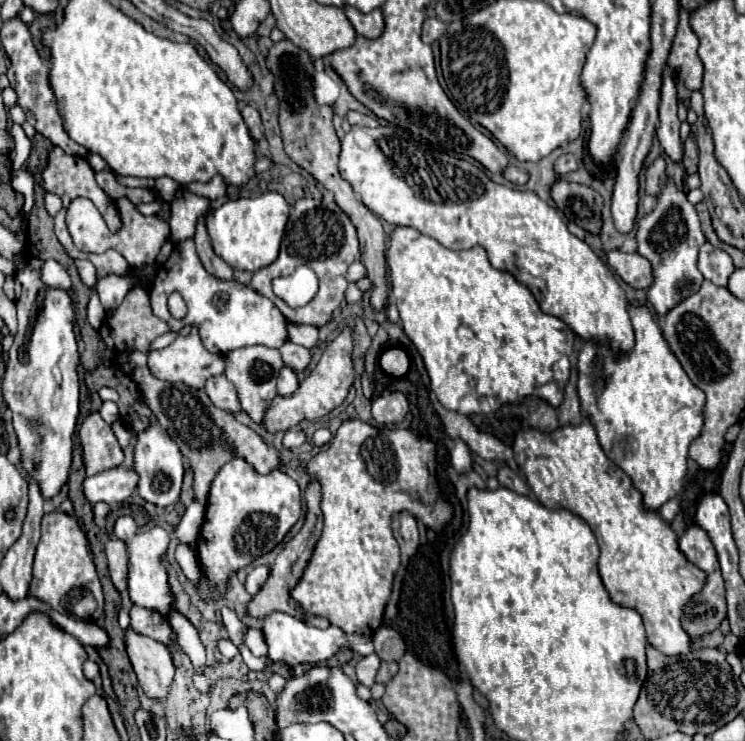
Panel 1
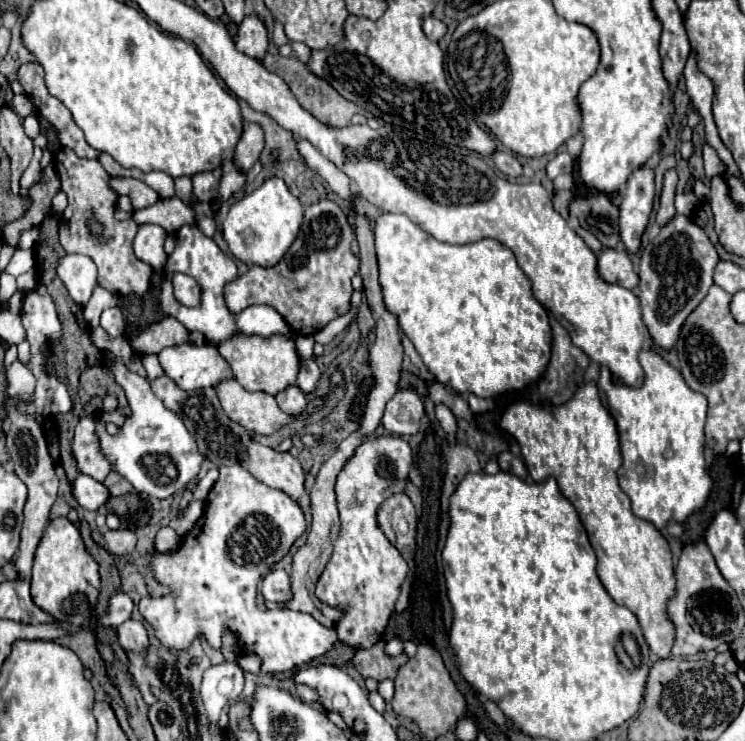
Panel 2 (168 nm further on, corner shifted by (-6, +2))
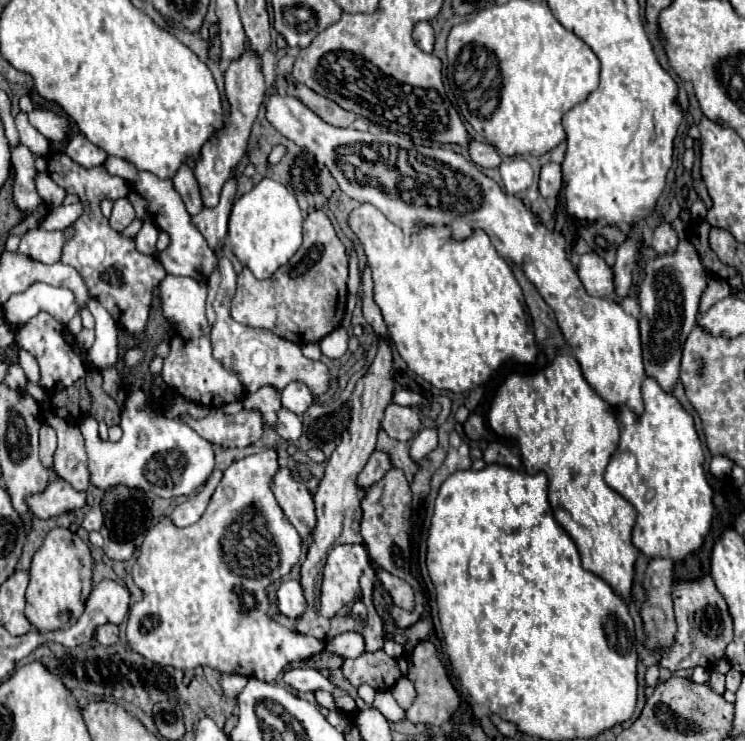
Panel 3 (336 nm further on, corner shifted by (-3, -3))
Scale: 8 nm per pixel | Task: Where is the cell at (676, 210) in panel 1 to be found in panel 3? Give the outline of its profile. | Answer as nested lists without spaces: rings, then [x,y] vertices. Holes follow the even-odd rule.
[[[679,240],[673,254],[659,254],[647,258],[645,276],[639,288],[639,328],[643,344],[645,374],[655,378],[663,390],[671,392],[679,378],[679,360],[685,338],[697,322],[697,310],[701,294],[707,288],[709,272],[697,254],[697,248],[687,240]]]

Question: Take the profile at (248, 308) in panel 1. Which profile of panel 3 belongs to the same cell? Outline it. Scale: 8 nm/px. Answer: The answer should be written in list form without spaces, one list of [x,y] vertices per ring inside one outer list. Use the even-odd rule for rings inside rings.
[[[109,156],[103,166],[107,168],[109,174],[125,178],[125,182],[149,202],[149,212],[153,212],[153,222],[157,224],[157,228],[161,228],[161,230],[165,230],[169,234],[171,244],[169,244],[167,250],[163,250],[159,254],[159,262],[163,264],[163,268],[169,274],[191,276],[191,278],[205,284],[209,274],[213,274],[213,270],[217,268],[217,254],[213,250],[209,250],[209,244],[205,242],[201,232],[191,224],[191,216],[185,210],[183,200],[175,192],[171,180],[161,180],[151,172],[139,172],[139,170],[135,170],[133,164],[129,164],[129,162],[121,160],[121,158],[115,158],[115,156]]]

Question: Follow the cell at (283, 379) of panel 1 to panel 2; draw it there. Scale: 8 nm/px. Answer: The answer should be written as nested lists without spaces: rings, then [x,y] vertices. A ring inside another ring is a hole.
[[[292,387],[292,389],[286,389],[284,393],[278,393],[278,395],[276,395],[276,401],[278,401],[280,409],[282,409],[284,413],[288,413],[288,415],[298,415],[298,413],[302,413],[304,407],[306,407],[306,403],[308,403],[308,401],[306,401],[306,395],[300,393],[298,387]]]

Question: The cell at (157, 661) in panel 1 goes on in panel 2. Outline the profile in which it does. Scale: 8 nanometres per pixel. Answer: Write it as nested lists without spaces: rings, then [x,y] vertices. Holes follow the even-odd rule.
[[[134,619],[124,621],[122,625],[116,627],[116,635],[118,635],[118,643],[124,649],[142,653],[148,647],[148,633],[140,621],[134,621]]]

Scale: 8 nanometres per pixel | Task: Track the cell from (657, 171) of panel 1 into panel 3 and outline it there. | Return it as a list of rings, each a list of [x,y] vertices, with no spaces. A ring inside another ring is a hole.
[[[663,220],[663,222],[655,228],[655,232],[653,232],[653,242],[651,242],[651,246],[653,246],[653,250],[655,250],[657,254],[673,252],[675,246],[677,246],[677,240],[679,240],[679,238],[677,238],[677,232],[675,232],[673,224],[667,222],[667,220]]]

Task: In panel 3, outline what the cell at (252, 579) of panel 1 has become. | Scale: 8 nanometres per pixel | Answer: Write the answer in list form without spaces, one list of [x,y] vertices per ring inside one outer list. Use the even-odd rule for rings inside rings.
[[[283,580],[275,592],[277,608],[289,618],[299,618],[305,612],[305,598],[297,580]]]

